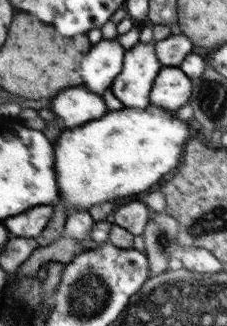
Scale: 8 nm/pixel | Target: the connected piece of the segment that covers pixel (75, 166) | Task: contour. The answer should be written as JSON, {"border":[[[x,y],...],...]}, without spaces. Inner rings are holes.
{"border":[[[149,104],[146,109],[122,109],[108,112],[105,117],[90,121],[81,128],[62,131],[56,143],[56,177],[59,179],[59,199],[64,203],[67,214],[88,212],[91,207],[100,205],[111,199],[120,199],[142,193],[152,185],[162,183],[166,173],[179,165],[180,157],[186,148],[184,144],[190,139],[190,128],[195,126],[193,121],[180,121],[176,111],[162,109],[157,105]]]}

